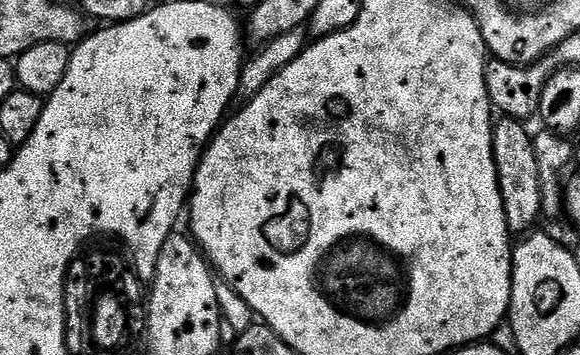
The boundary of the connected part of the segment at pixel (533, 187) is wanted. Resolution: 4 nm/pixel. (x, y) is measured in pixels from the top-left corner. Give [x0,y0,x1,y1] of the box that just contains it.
[492,117,543,237]

